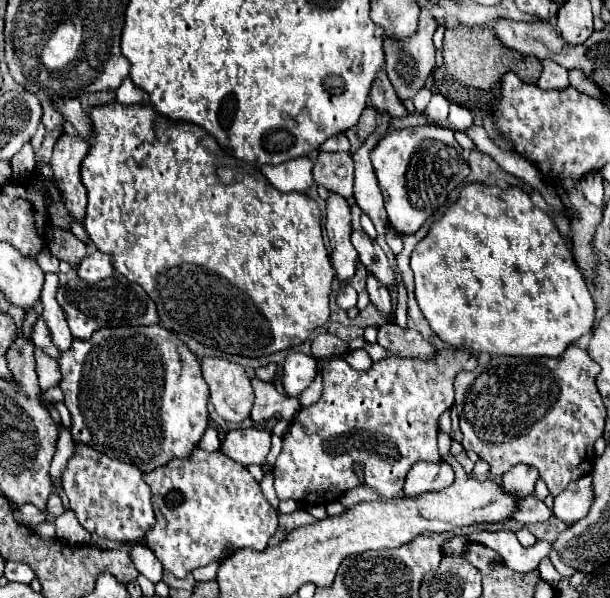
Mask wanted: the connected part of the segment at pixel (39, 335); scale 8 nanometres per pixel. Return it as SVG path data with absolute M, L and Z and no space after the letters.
M38 316L36 324L34 324L34 328L32 328L30 338L32 338L34 346L42 348L42 350L44 350L46 354L50 354L52 358L58 358L58 356L60 356L60 350L58 350L56 346L52 346L52 342L50 342L50 332L48 332L48 328L46 328L46 322L44 322L40 316Z

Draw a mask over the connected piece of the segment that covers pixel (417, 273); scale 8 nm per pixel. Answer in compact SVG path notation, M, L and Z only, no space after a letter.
M468 184L462 192L460 198L446 210L446 214L438 220L432 222L428 236L414 248L410 266L414 270L414 282L416 282L416 300L426 316L430 328L444 340L446 344L454 348L466 348L472 352L488 352L488 354L502 354L502 356L550 356L556 358L560 356L572 342L576 342L580 336L588 334L594 328L594 300L592 294L586 286L586 280L582 272L578 270L572 252L568 248L566 238L558 232L554 220L536 208L530 200L530 196L518 188L518 186L508 186L508 188L498 188L498 186L486 186L486 184Z

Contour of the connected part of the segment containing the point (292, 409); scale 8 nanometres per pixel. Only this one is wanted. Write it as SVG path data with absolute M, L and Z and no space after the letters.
M258 378L252 380L254 386L254 408L252 408L252 420L262 424L276 414L282 416L284 420L294 420L294 416L300 412L300 402L296 398L284 396L282 392L276 390L272 382L262 382Z

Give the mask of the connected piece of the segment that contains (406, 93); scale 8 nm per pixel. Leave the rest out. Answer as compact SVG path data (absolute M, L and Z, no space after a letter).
M422 10L420 12L420 20L418 20L418 30L416 34L408 40L408 42L396 42L392 38L386 38L384 40L384 54L386 54L386 74L398 94L398 98L406 100L406 98L414 98L424 86L426 86L426 80L432 76L434 72L434 54L436 54L436 48L432 44L432 34L436 30L436 20L432 18L432 14L428 10Z

